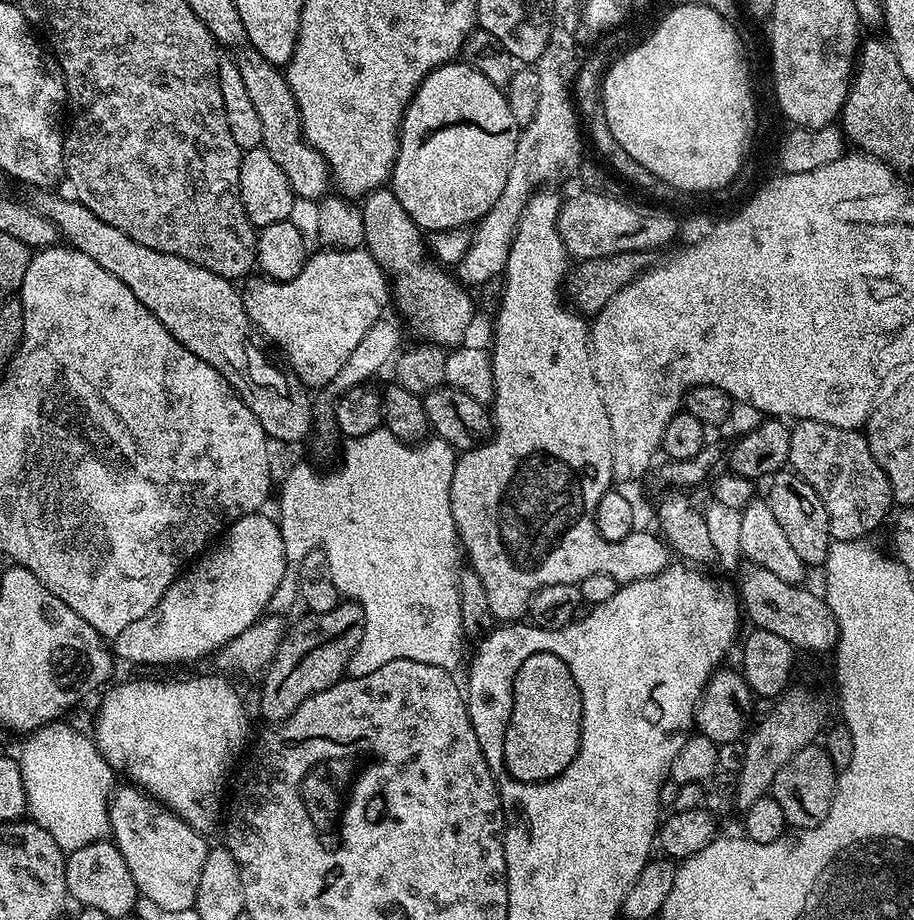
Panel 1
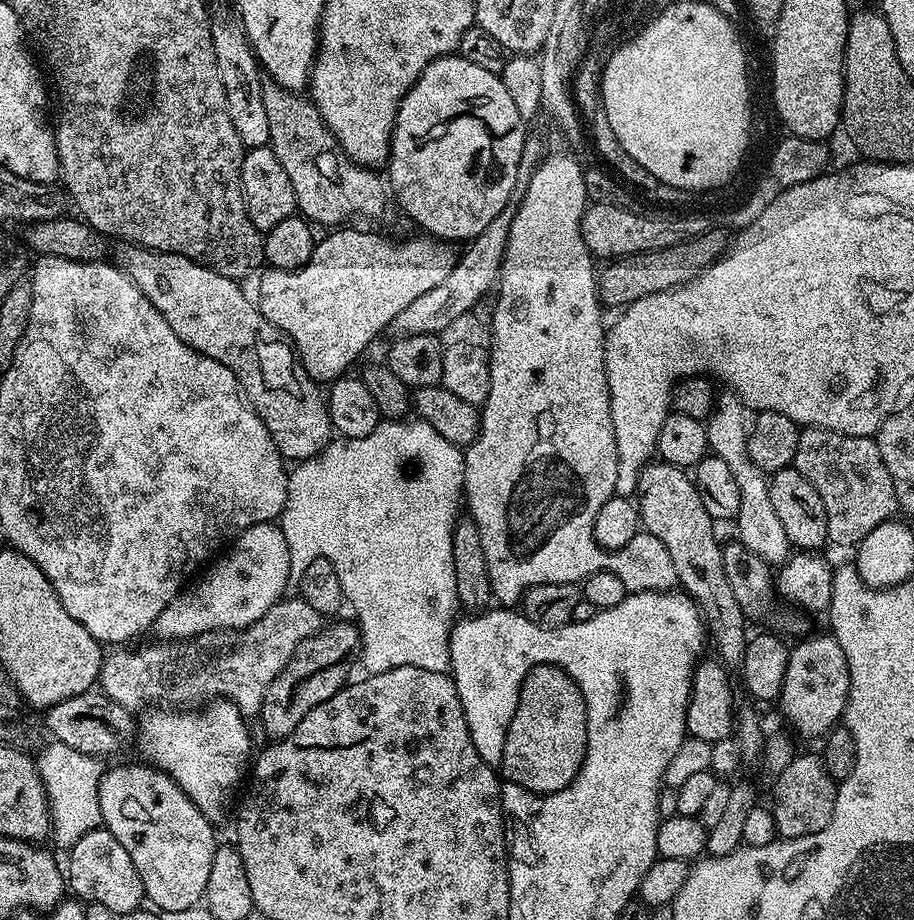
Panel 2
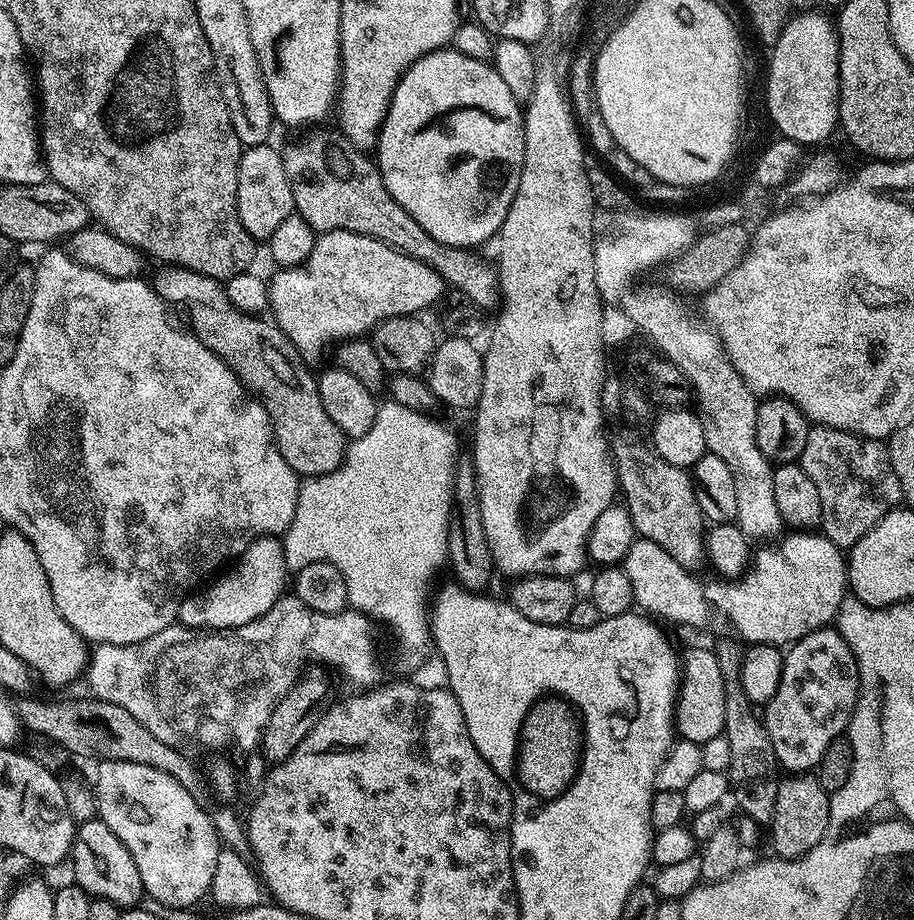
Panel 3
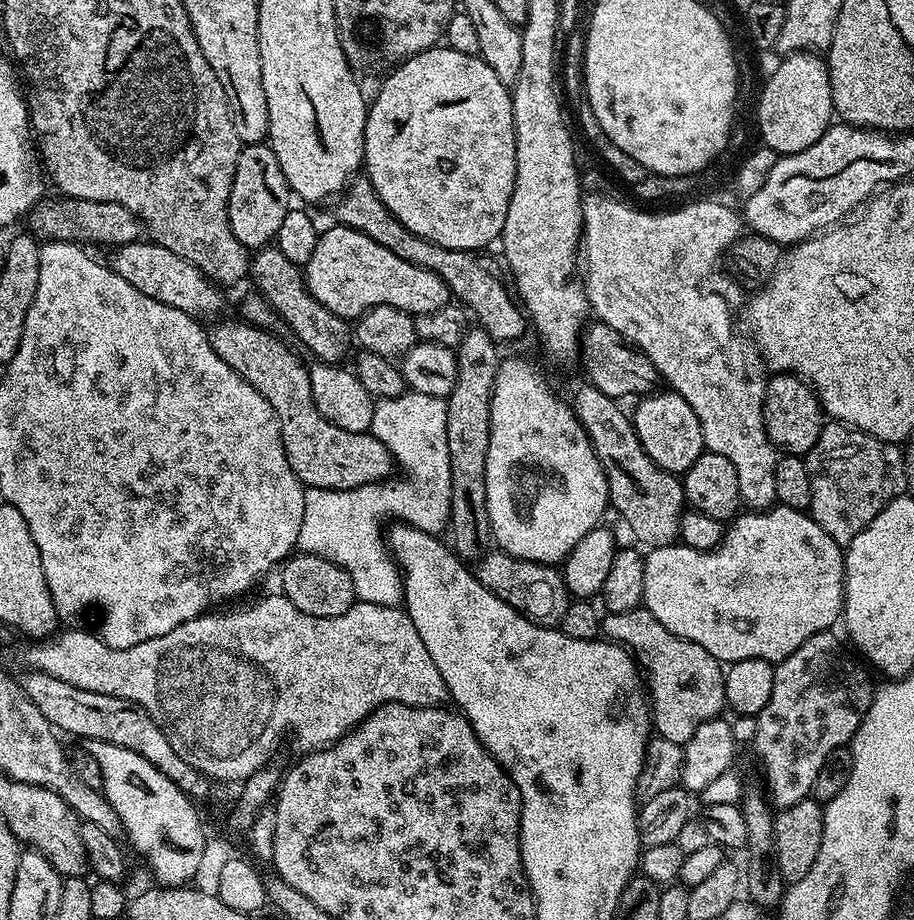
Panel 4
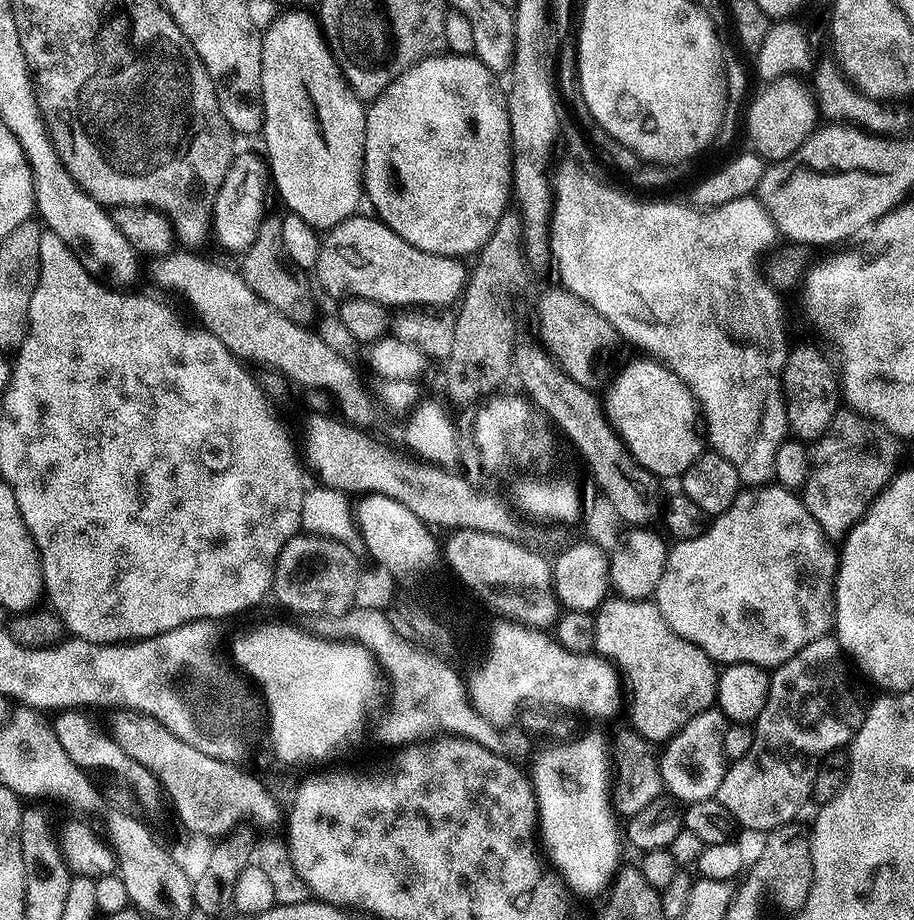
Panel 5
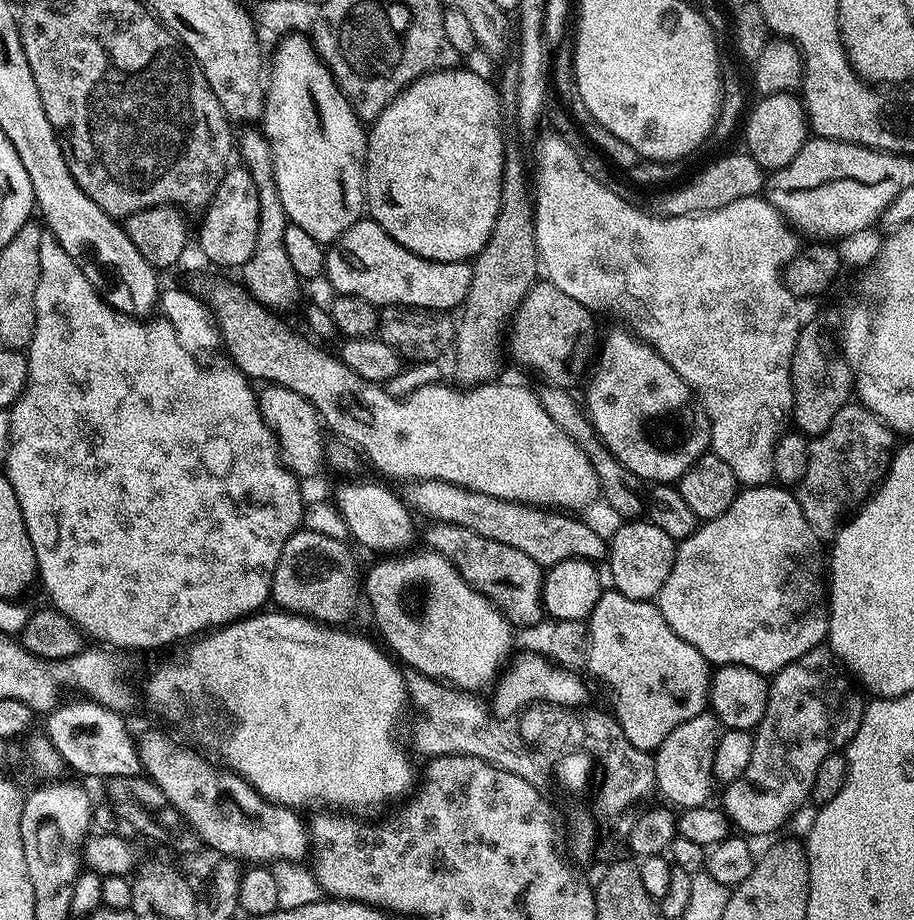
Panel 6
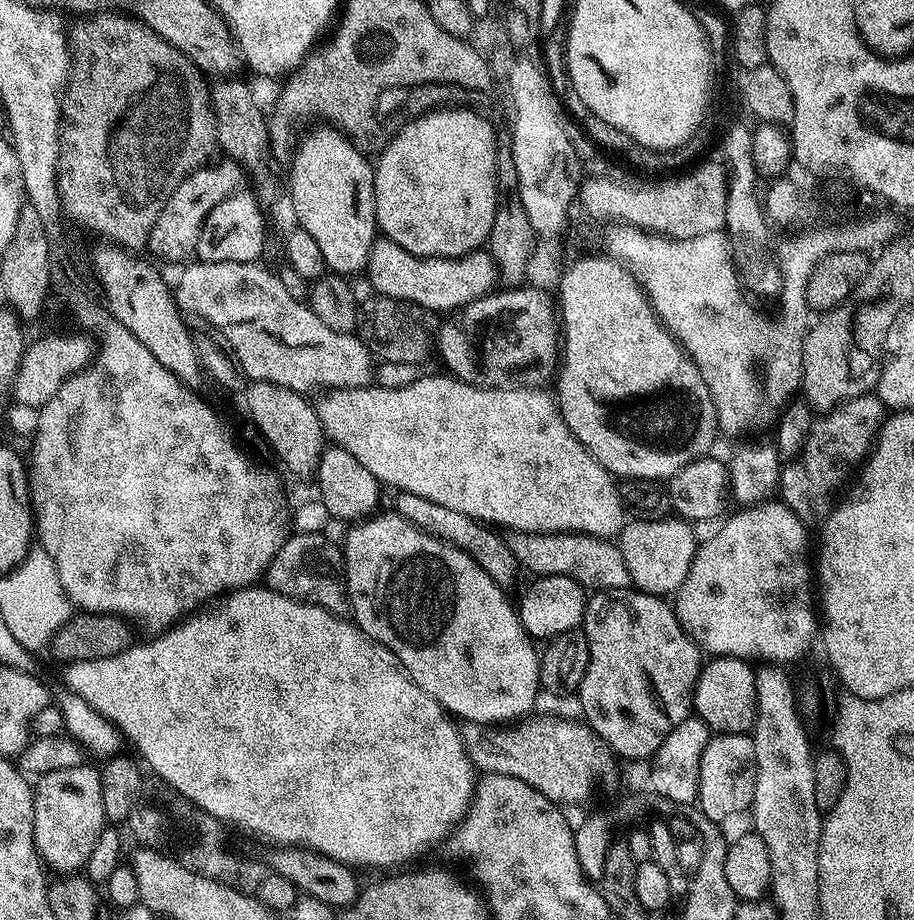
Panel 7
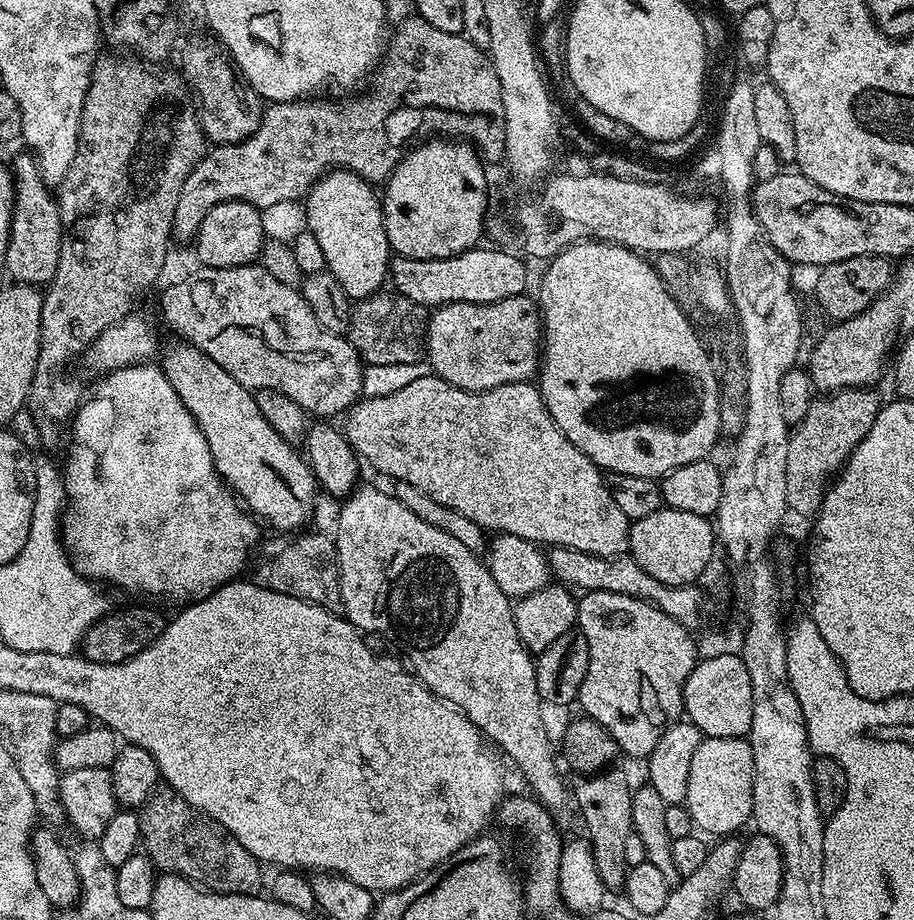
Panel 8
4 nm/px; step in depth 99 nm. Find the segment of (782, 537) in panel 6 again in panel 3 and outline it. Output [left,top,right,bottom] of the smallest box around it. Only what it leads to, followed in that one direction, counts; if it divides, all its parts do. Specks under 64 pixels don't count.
[626,530,848,648]

